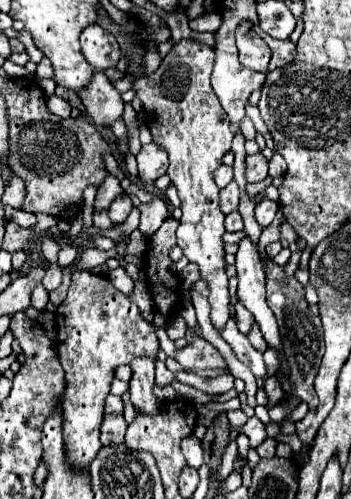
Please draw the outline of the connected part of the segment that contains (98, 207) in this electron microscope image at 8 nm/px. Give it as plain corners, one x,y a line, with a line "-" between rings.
109,173
109,175
103,179
103,183
99,185
99,189
97,189
97,197
95,197
95,203
93,203
93,213
107,211
109,205
111,205
111,201
113,201
117,195
121,195
121,193
123,193
123,189
121,189
121,185
119,185
119,179

